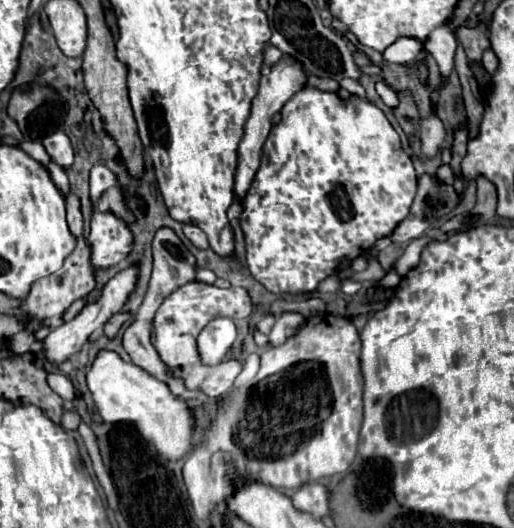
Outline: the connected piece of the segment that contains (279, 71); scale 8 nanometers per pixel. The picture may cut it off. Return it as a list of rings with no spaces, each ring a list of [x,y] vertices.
[[[289,56],[281,58],[277,64],[273,64],[271,68],[271,74],[269,76],[263,76],[261,78],[261,86],[259,86],[259,92],[257,96],[253,98],[253,104],[251,104],[251,116],[245,124],[245,136],[239,144],[239,164],[237,164],[237,172],[235,172],[235,194],[239,196],[239,200],[243,202],[245,198],[245,192],[249,190],[251,186],[251,180],[259,168],[259,158],[261,158],[261,146],[265,142],[265,138],[269,136],[269,130],[271,130],[271,116],[281,110],[281,106],[295,94],[299,92],[303,86],[305,86],[305,70],[301,68],[301,64],[297,64],[297,60],[289,60]]]

